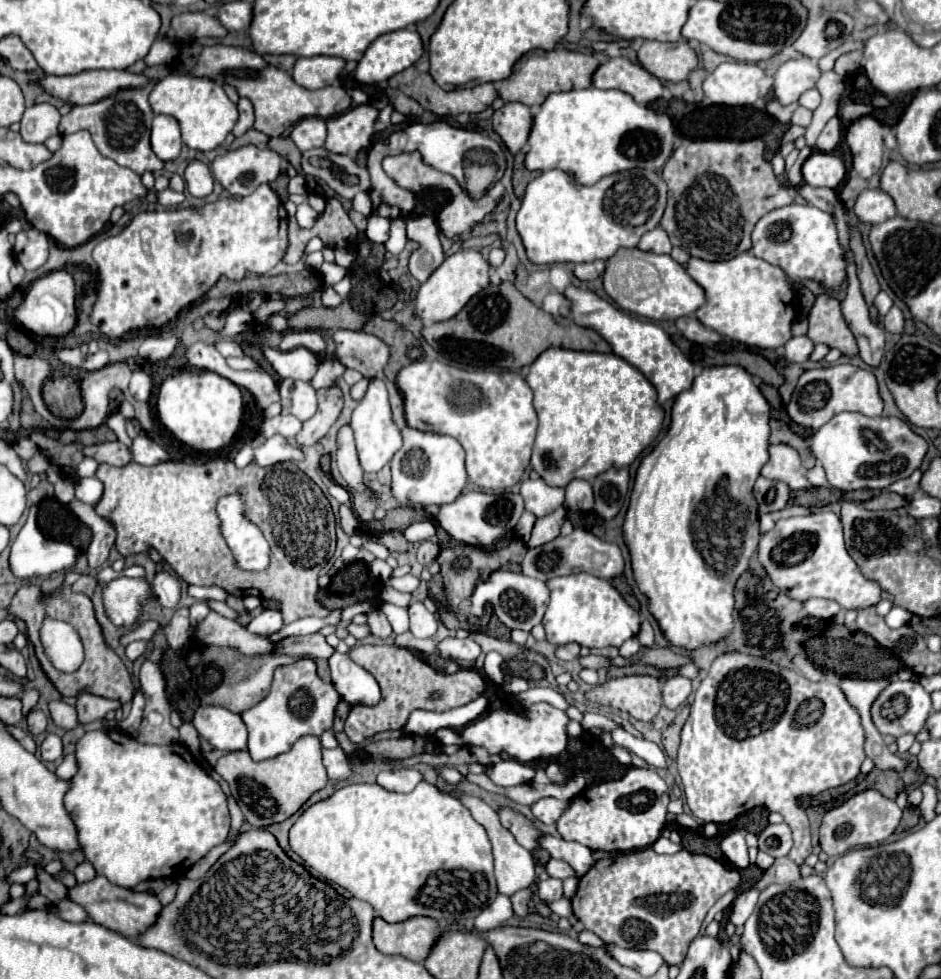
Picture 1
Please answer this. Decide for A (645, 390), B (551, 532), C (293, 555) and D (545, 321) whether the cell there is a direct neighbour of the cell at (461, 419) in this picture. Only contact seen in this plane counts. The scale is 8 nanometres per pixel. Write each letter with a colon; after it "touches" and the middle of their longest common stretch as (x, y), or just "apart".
A: touches (533, 406)
B: apart
C: apart
D: touches (480, 368)

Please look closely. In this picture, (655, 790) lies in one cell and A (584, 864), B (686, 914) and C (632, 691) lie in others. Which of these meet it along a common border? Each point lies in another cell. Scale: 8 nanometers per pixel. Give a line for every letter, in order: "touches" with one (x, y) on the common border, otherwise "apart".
A: touches (574, 841)
B: touches (632, 850)
C: apart

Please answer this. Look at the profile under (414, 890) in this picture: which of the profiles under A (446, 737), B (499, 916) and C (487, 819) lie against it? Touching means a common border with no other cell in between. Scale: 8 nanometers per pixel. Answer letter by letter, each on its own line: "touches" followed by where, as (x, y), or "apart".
A: apart
B: touches (482, 910)
C: touches (482, 827)

